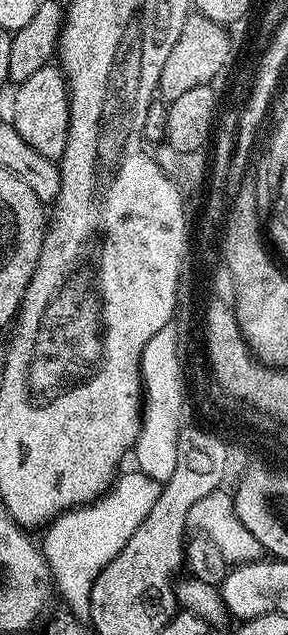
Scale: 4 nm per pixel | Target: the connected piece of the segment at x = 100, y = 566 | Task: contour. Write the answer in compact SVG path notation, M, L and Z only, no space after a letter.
M137 469L123 470L117 476L113 487L104 495L80 507L72 507L68 511L51 519L45 528L46 536L40 539L40 546L45 555L50 573L54 576L54 590L59 600L67 603L75 616L86 617L90 614L90 598L92 585L102 570L128 545L132 533L140 529L140 524L152 507L156 505L155 479L148 473Z

